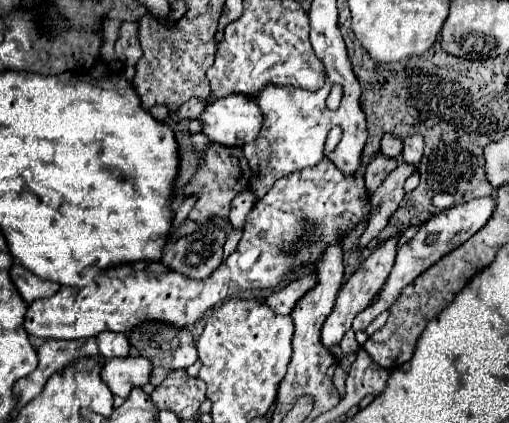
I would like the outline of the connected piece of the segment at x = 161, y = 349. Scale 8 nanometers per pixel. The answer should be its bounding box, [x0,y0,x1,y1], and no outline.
[127,320,197,386]

